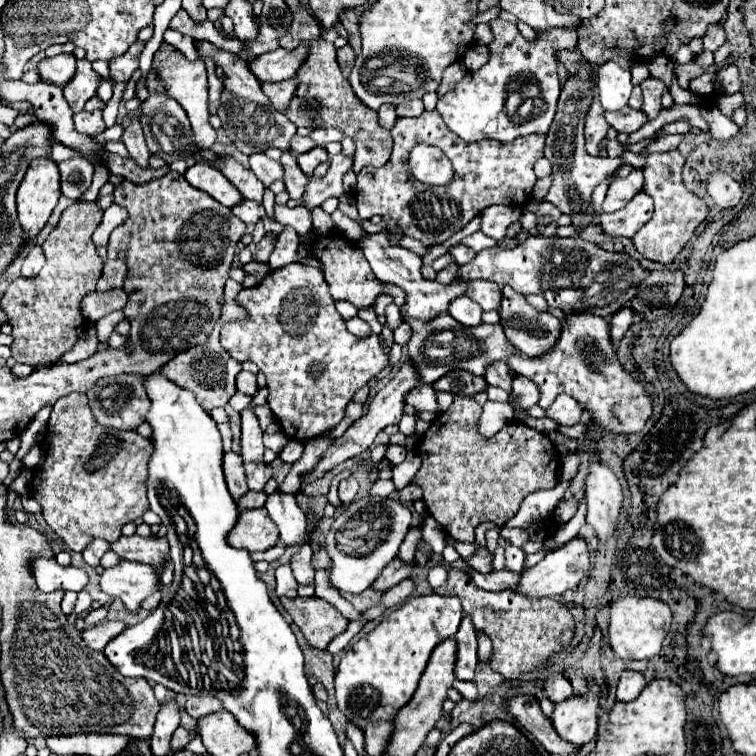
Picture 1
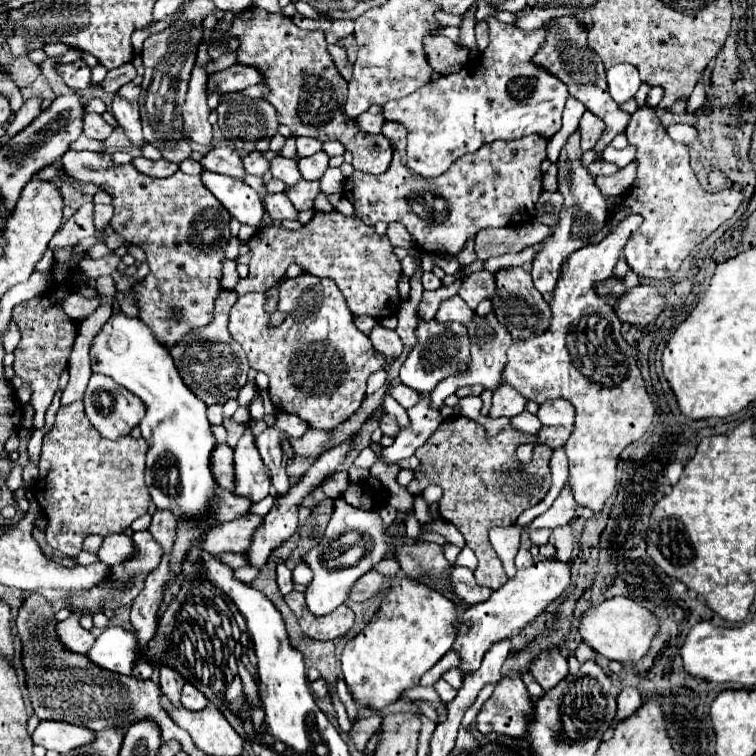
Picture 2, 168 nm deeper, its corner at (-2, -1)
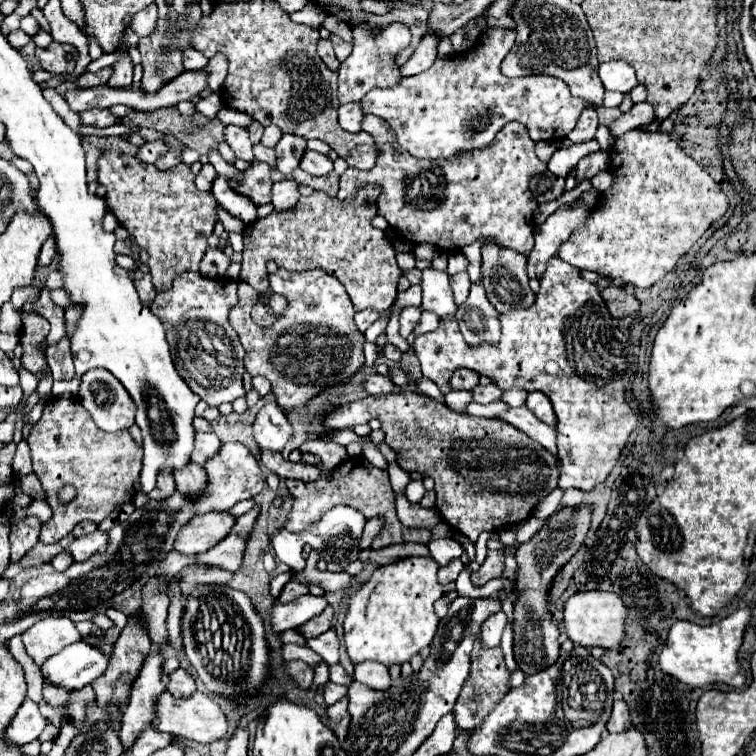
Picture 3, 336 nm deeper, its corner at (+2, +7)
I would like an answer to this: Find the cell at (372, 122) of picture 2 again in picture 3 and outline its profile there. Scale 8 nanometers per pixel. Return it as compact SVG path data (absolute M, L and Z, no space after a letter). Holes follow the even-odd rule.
M351 102L351 104L345 104L339 108L339 124L347 132L359 132L363 116L365 114L363 114L359 102Z

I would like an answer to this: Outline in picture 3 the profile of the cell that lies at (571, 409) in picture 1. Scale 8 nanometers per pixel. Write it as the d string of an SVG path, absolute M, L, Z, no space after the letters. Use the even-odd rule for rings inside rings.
M529 392L525 406L545 424L555 426L555 412L551 406L551 400L543 392Z

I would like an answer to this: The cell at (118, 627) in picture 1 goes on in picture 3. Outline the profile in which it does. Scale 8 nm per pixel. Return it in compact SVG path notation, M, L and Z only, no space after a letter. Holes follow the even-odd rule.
M45 618L39 624L31 626L23 632L23 644L27 654L33 658L37 666L41 666L51 654L57 654L65 646L79 642L81 634L69 618Z

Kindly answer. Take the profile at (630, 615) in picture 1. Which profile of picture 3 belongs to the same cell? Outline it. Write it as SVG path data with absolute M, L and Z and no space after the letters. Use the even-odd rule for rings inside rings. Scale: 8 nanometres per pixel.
M577 592L565 602L565 630L569 638L585 648L601 646L605 650L619 650L625 638L627 606L617 594L611 592Z

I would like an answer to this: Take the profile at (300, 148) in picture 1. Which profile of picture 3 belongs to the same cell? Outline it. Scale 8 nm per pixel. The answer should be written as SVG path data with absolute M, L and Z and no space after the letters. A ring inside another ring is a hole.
M267 126L267 128L265 128L265 134L263 134L263 138L261 138L261 144L273 148L273 146L279 142L281 136L283 136L283 132L279 130L279 126Z

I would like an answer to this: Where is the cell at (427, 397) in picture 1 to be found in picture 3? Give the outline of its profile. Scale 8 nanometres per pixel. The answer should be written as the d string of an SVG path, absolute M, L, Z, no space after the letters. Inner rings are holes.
M371 374L365 382L363 382L365 390L373 396L387 396L391 392L397 392L397 386L391 382L391 378L381 376L381 374Z

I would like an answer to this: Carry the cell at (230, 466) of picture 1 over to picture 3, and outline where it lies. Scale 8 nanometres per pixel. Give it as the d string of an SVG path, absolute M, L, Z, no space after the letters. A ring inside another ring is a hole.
M197 432L195 436L195 448L191 452L191 460L199 466L207 464L207 458L213 458L219 452L221 444L219 438L215 434L205 434L205 432Z

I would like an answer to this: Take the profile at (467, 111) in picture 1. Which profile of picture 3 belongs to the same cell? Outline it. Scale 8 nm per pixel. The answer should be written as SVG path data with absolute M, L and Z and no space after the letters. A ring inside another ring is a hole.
M487 28L485 38L473 50L445 60L437 58L429 70L403 78L395 88L371 90L361 100L363 112L387 120L397 134L399 146L421 160L449 158L459 150L485 148L511 120L525 124L535 142L563 140L587 102L571 96L569 86L555 76L503 76L499 66L513 44L515 30Z

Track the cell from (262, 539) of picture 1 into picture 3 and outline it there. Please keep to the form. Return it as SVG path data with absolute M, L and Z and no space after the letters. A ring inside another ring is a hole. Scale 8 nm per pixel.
M229 512L223 514L199 514L199 518L193 518L183 530L177 534L175 550L183 554L201 554L219 544L235 524L235 516Z

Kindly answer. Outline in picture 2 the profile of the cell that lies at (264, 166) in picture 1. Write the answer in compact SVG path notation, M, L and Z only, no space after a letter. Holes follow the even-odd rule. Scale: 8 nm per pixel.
M257 150L245 154L241 160L243 160L243 166L245 166L245 170L247 170L249 174L261 176L261 174L265 174L265 172L269 170L269 162L267 162L267 160L261 156L261 152L257 152Z

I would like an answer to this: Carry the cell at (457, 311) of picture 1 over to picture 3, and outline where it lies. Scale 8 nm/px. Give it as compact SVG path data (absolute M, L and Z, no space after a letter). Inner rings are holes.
M433 268L423 270L421 288L423 288L423 304L421 304L423 310L429 310L439 318L445 318L447 314L455 314L457 306L451 294L447 272L437 272Z

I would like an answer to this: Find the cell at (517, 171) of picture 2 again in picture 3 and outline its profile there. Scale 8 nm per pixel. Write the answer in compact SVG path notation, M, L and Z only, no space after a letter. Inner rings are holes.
M367 114L363 118L363 130L369 132L377 142L377 148L381 148L379 162L369 172L347 168L341 174L337 198L345 200L355 196L357 190L365 184L381 186L381 194L377 198L377 214L383 216L393 230L397 230L405 240L413 244L427 242L443 252L451 252L475 242L483 234L483 236L499 238L501 242L505 242L507 248L517 250L525 256L531 252L533 230L535 230L533 210L537 208L537 200L529 190L529 180L545 172L547 164L535 156L535 142L531 142L531 136L527 134L527 128L523 124L509 122L507 126L503 126L503 130L499 130L495 142L483 150L469 150L467 154L457 154L455 158L433 160L433 162L417 160L411 154L403 152L395 142L395 132L391 130L391 126L387 126L387 122L383 122L383 118L375 118Z

